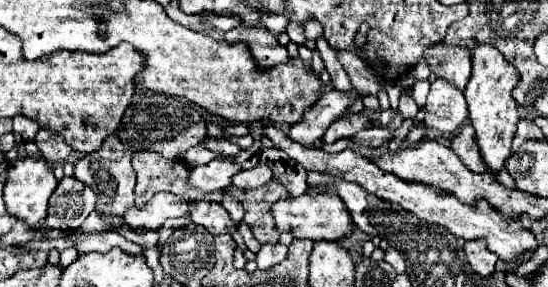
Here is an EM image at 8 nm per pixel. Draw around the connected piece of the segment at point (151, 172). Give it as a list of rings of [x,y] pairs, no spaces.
[[[138,151],[131,160],[136,173],[136,187],[134,189],[137,208],[143,207],[158,191],[170,191],[184,201],[222,201],[222,191],[202,193],[198,189],[188,187],[188,165],[184,161],[170,161],[164,159],[156,151]]]

